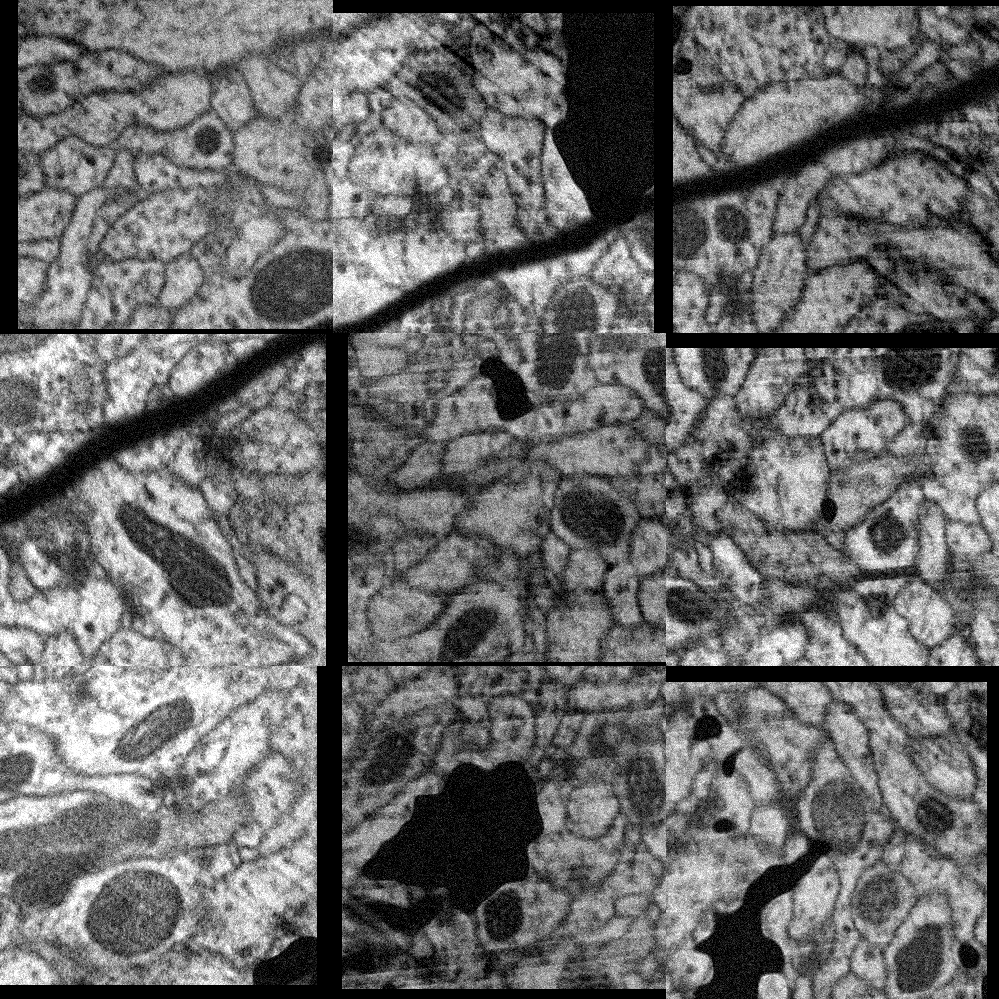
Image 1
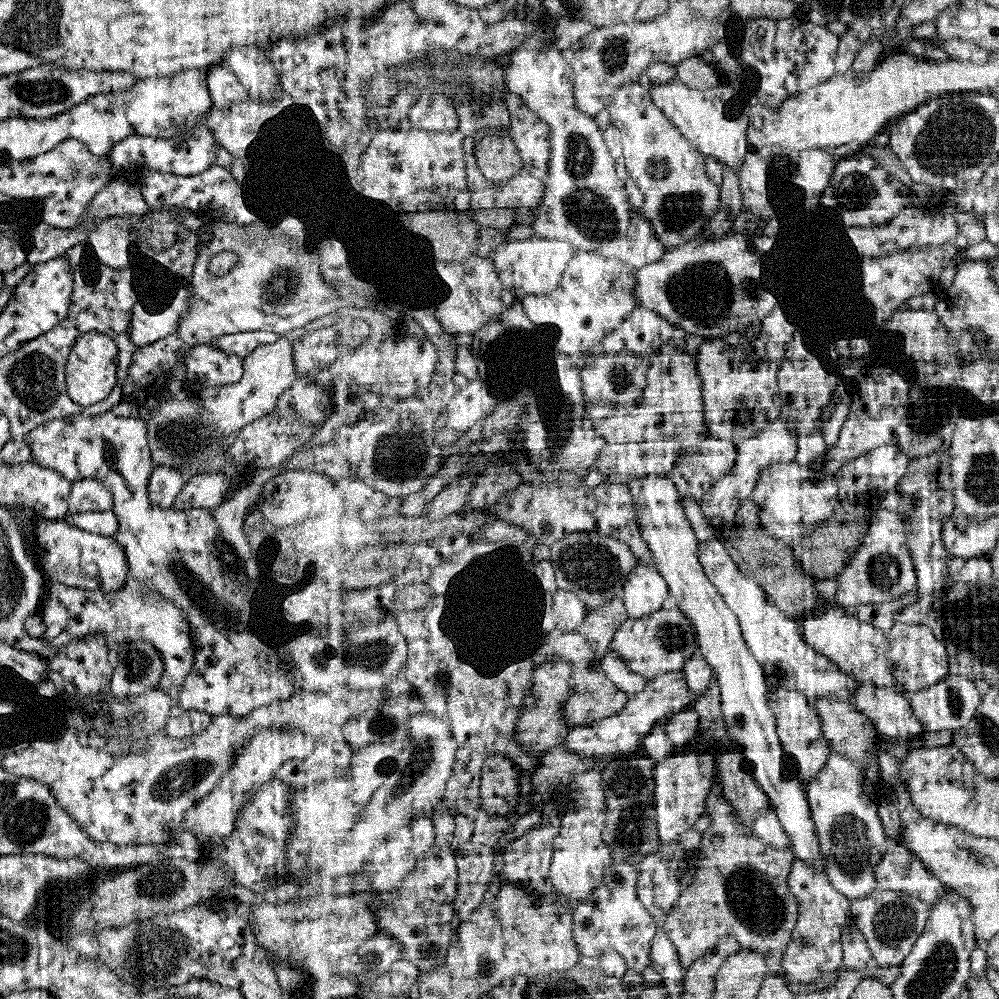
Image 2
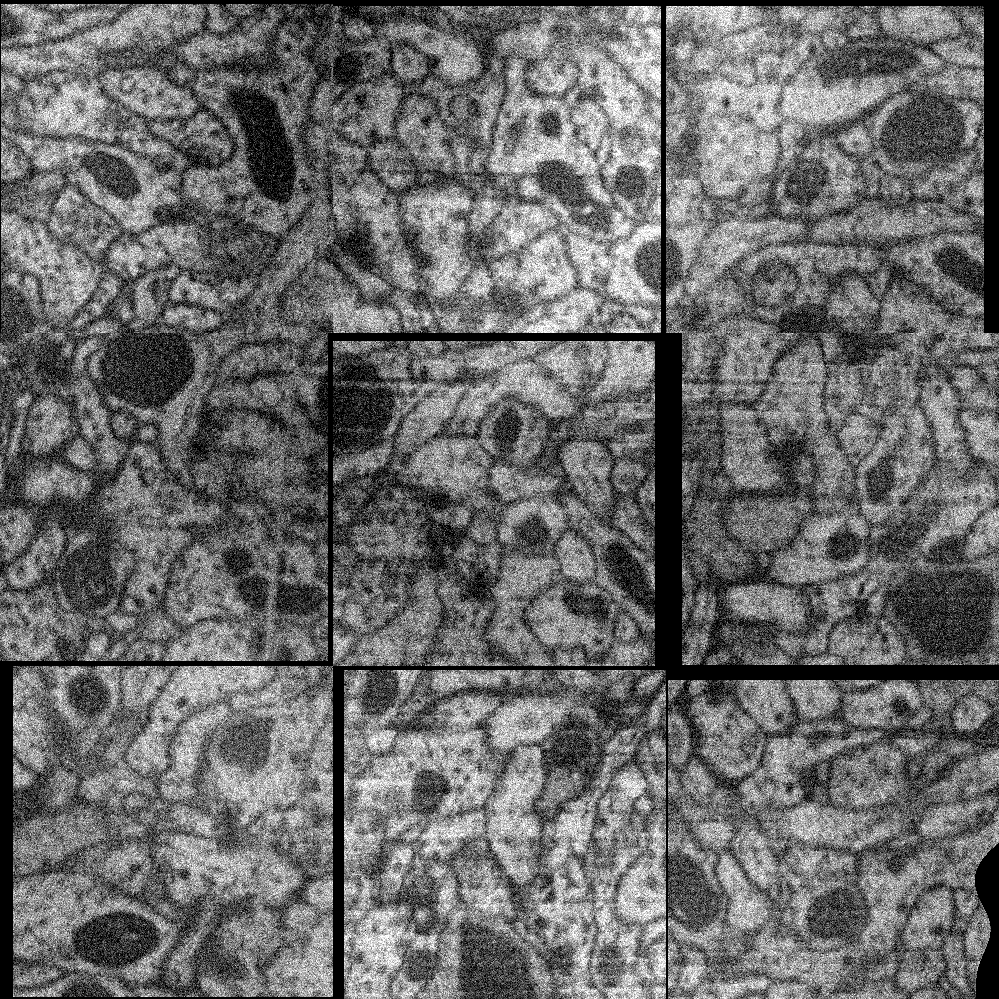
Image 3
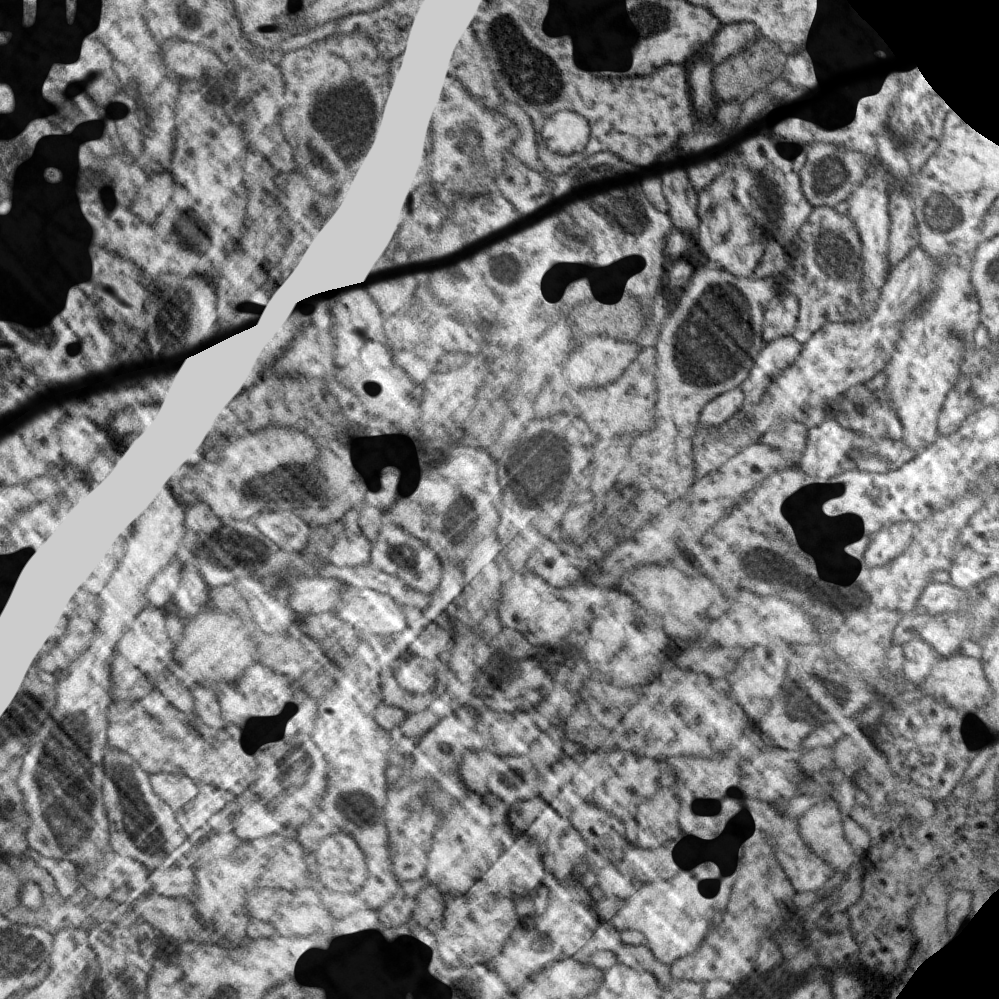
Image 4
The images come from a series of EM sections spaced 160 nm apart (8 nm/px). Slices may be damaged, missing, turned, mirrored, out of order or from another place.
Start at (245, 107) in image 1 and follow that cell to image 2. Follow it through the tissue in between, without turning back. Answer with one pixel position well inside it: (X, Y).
(225, 91)

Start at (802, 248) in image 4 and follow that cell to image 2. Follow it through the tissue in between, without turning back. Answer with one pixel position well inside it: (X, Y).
(28, 386)

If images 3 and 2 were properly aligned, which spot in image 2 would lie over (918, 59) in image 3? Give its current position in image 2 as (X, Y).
(950, 65)

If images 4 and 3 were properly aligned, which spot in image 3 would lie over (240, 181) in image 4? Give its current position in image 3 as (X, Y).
(352, 794)

